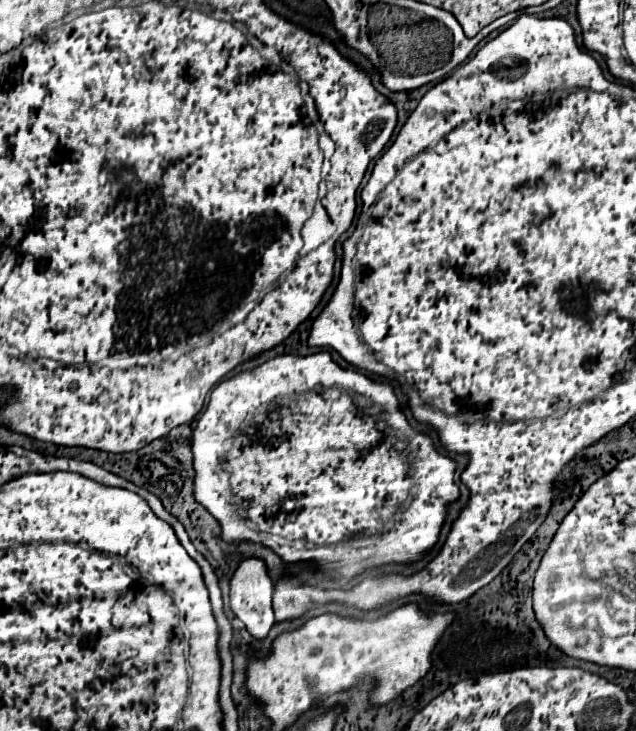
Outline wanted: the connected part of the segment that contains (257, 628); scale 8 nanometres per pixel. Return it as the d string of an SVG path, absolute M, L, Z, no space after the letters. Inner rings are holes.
M249 558L241 562L237 572L231 578L231 610L245 624L247 632L255 640L265 640L275 622L273 608L271 608L271 594L273 594L273 584L271 584L265 564L257 558Z

